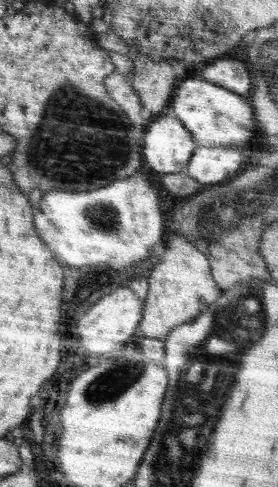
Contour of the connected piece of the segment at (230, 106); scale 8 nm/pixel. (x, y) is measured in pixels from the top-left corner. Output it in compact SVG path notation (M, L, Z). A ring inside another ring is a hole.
M193 77L177 87L173 99L175 103L169 109L186 129L191 131L193 139L197 141L197 147L233 147L245 143L253 133L253 109L243 101L243 97L231 93L230 89L221 89L219 85L203 81L201 77Z

